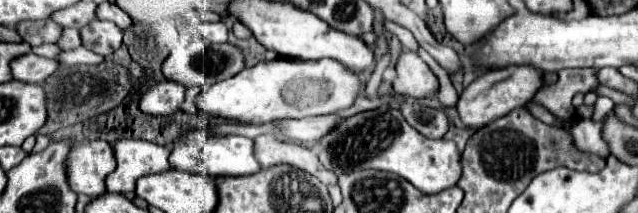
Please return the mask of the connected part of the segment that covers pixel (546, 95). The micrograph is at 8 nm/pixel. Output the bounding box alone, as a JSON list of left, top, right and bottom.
[535,68,595,117]

